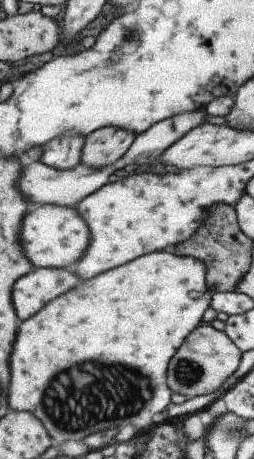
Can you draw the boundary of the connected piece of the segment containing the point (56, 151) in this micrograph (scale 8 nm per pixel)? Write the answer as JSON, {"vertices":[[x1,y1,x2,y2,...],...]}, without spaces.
{"vertices":[[67,133,49,141,42,149,39,162,55,170,75,168,84,145,82,136]]}

